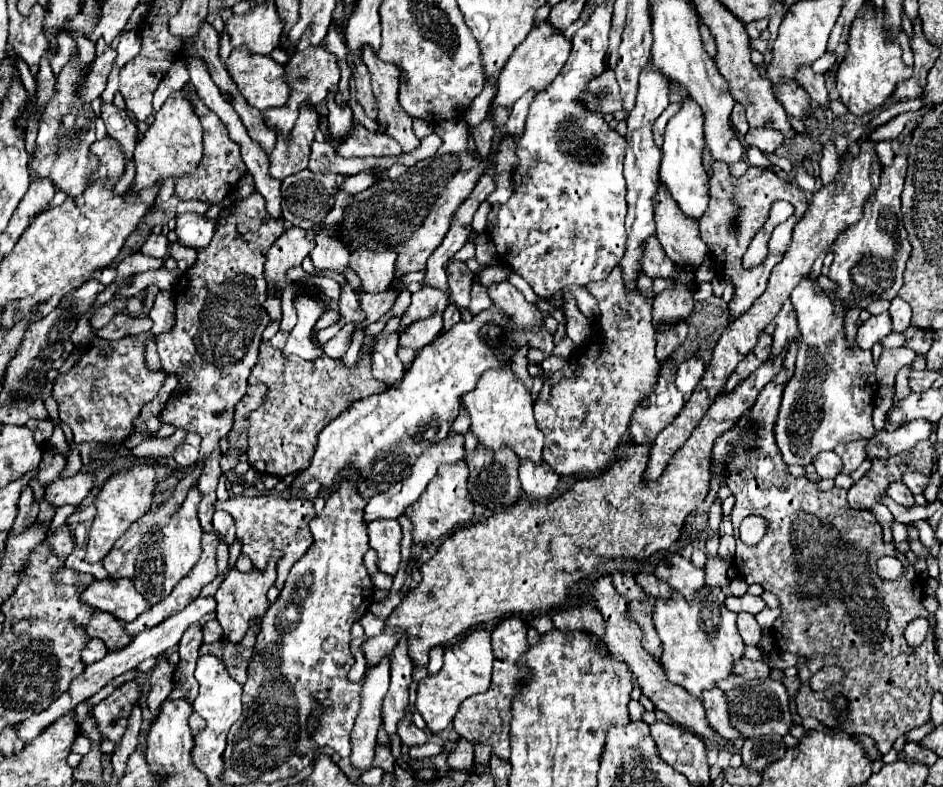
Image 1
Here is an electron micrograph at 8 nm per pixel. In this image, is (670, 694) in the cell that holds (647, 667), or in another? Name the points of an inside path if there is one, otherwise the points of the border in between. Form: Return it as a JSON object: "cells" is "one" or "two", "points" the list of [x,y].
{"cells":"one","points":[[654,683]]}

